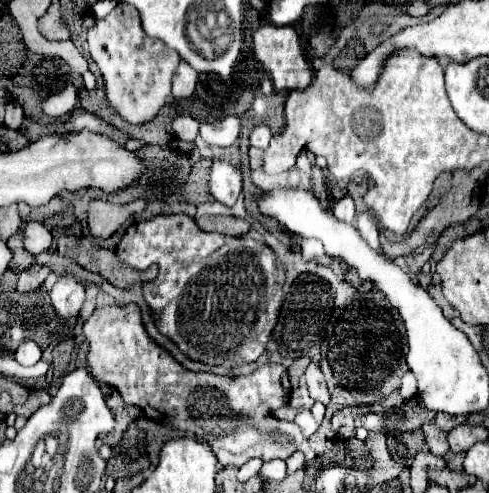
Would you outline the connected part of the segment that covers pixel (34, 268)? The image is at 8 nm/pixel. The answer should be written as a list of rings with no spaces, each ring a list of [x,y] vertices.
[[[31,264],[27,270],[23,270],[19,274],[19,280],[17,280],[17,290],[19,292],[29,292],[29,290],[37,290],[41,288],[41,284],[45,282],[45,278],[49,276],[49,268],[47,266],[41,266],[41,264]]]

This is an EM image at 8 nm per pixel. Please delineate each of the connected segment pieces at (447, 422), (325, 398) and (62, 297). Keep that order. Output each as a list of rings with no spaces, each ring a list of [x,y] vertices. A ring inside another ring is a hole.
[[[437,412],[435,416],[435,426],[439,426],[443,432],[451,432],[457,424],[463,424],[467,416],[451,416],[445,412]]]
[[[309,364],[307,370],[305,370],[305,380],[307,380],[307,386],[309,386],[309,394],[313,400],[317,402],[323,402],[325,406],[329,404],[329,392],[327,392],[327,386],[325,386],[325,380],[323,380],[323,374],[319,370],[317,364]]]
[[[61,276],[51,290],[51,304],[61,318],[77,318],[85,302],[85,288],[73,276]]]

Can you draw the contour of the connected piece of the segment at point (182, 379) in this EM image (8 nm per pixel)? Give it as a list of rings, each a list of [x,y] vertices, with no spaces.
[[[137,304],[125,306],[105,306],[95,310],[83,324],[83,336],[89,344],[87,366],[91,376],[99,384],[107,384],[119,392],[125,404],[139,406],[147,418],[161,424],[171,424],[177,430],[195,434],[197,440],[211,446],[221,468],[241,468],[251,458],[287,460],[305,440],[303,430],[289,420],[277,420],[271,412],[289,402],[291,384],[287,378],[287,368],[281,364],[267,362],[247,376],[219,376],[209,372],[191,372],[183,368],[165,348],[153,342],[143,326],[141,308]]]

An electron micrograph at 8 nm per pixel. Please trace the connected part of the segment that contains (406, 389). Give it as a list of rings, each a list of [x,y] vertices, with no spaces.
[[[407,372],[407,374],[403,376],[399,392],[401,392],[401,396],[403,396],[405,400],[411,400],[411,398],[414,398],[417,395],[417,380],[411,372]]]

